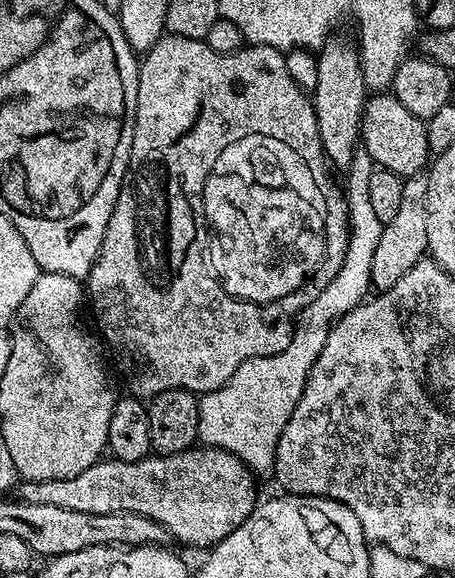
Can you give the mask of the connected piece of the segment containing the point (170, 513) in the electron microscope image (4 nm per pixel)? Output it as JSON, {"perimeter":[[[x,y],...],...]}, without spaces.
{"perimeter":[[[192,447],[168,457],[148,455],[140,461],[116,461],[100,459],[85,467],[81,475],[69,479],[45,479],[44,481],[20,480],[17,485],[18,500],[25,503],[45,503],[49,507],[69,507],[69,511],[89,511],[89,515],[106,513],[140,513],[167,528],[168,534],[183,545],[196,545],[202,551],[210,550],[225,535],[232,533],[257,504],[255,497],[256,474],[251,472],[237,455],[224,449]]]}

